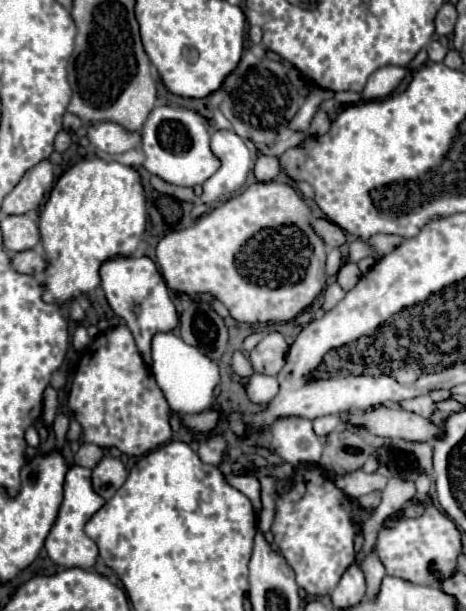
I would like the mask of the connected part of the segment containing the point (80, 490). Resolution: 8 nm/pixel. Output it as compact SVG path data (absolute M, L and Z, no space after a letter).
M72 465L64 479L64 501L60 505L58 519L56 519L50 535L46 537L46 553L54 561L54 565L64 567L64 569L70 569L70 567L78 567L78 569L86 569L86 571L94 569L96 559L98 559L98 547L84 533L84 525L104 503L106 501L92 487L92 471L86 467L80 467L80 465Z

